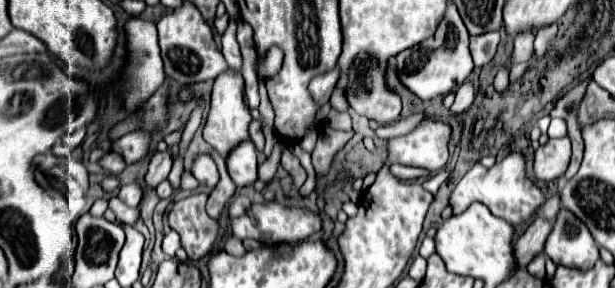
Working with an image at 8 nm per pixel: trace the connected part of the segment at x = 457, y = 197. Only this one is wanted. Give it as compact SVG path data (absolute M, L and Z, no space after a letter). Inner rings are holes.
M509 154L501 162L497 162L493 168L483 168L481 162L477 162L455 186L451 192L451 206L453 214L461 214L469 204L481 202L485 204L493 216L507 220L509 224L523 224L529 220L529 216L543 206L545 196L543 192L525 176L525 158L521 154Z

